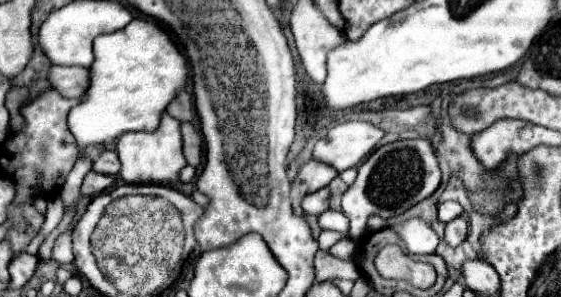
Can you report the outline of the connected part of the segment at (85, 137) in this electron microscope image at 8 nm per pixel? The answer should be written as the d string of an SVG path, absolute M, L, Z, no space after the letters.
M133 19L127 27L99 35L93 43L95 63L91 65L91 87L87 89L83 101L69 111L69 131L77 139L79 147L87 147L91 143L113 141L127 131L147 131L159 127L159 119L167 109L167 103L175 99L175 95L187 85L187 59L171 39L171 35L155 21L155 19Z

